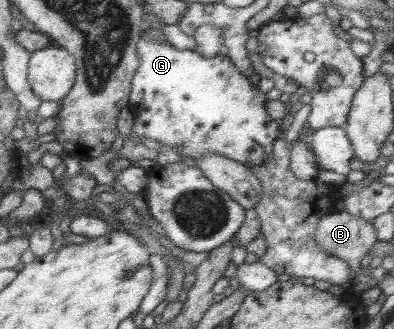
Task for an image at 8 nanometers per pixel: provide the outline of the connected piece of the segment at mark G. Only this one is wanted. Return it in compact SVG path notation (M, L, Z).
M146 33L140 36L136 49L140 66L131 80L128 102L135 116L131 130L138 139L142 140L144 134L160 144L178 148L180 156L190 156L193 160L206 153L218 153L249 169L270 157L274 141L280 134L280 124L266 112L266 94L240 74L225 51L206 58L192 49L179 50L169 42L156 42Z

